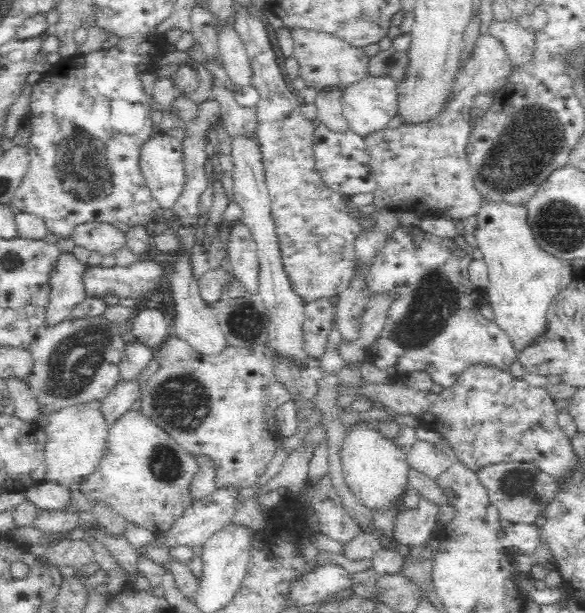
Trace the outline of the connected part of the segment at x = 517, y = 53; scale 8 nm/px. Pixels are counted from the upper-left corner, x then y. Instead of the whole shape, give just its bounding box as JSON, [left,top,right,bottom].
[487,17,534,65]

